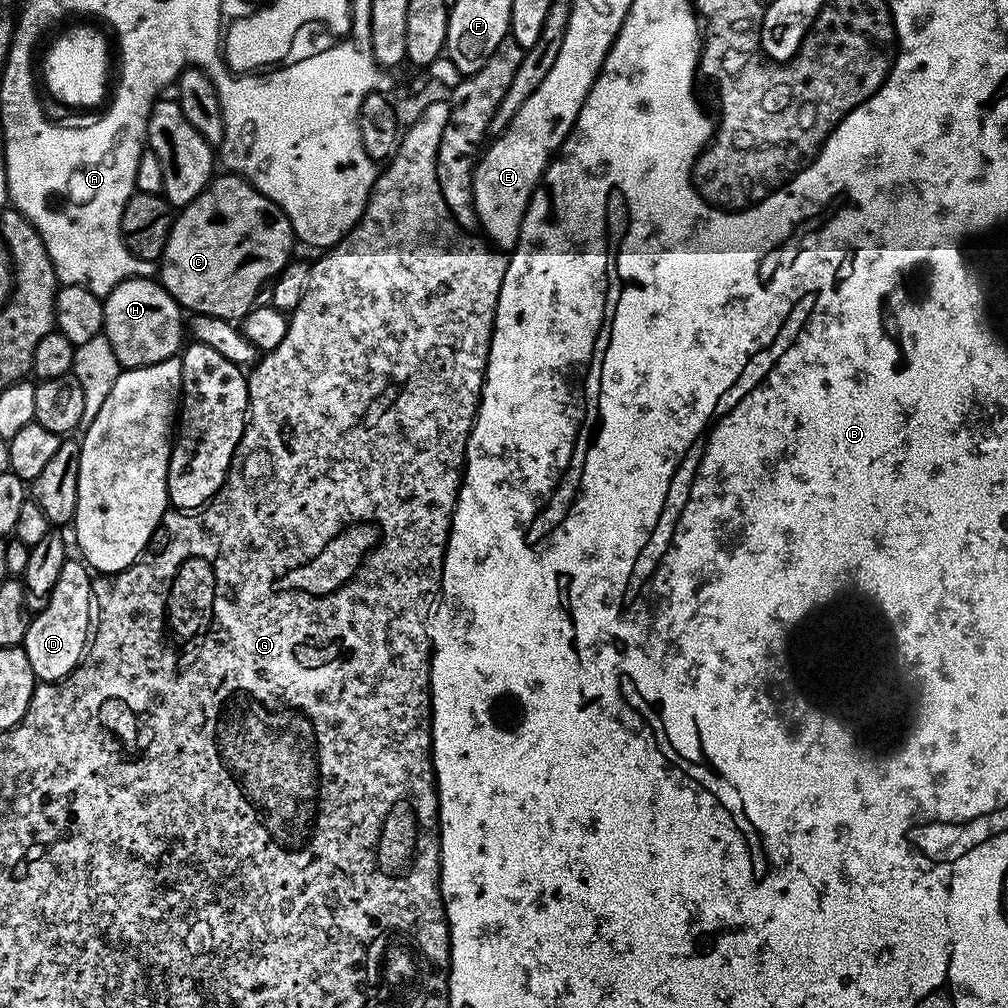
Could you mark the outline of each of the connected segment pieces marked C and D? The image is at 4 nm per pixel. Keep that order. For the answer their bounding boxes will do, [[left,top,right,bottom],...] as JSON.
[[158,174,294,321],[22,560,94,682]]

